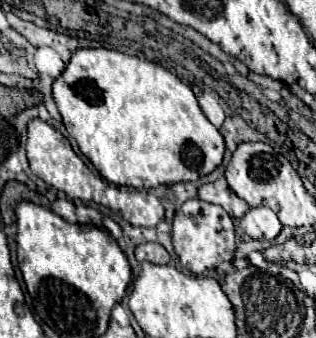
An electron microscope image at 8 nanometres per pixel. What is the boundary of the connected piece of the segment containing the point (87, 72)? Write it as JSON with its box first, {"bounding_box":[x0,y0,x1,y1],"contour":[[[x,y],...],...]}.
{"bounding_box":[53,48,225,190],"contour":[[[107,48],[77,50],[65,72],[55,80],[53,98],[69,136],[75,138],[79,150],[109,184],[141,190],[161,184],[189,182],[211,174],[223,162],[225,140],[213,124],[207,124],[193,90],[175,74],[153,62]]]}

